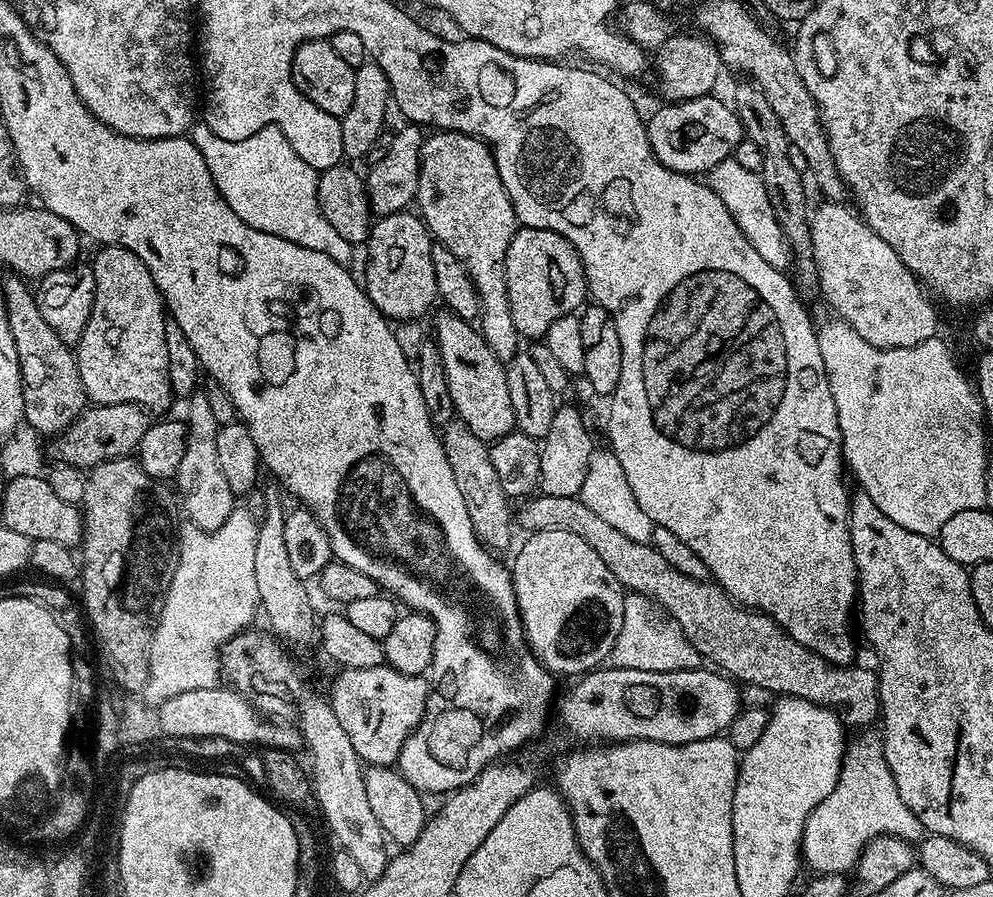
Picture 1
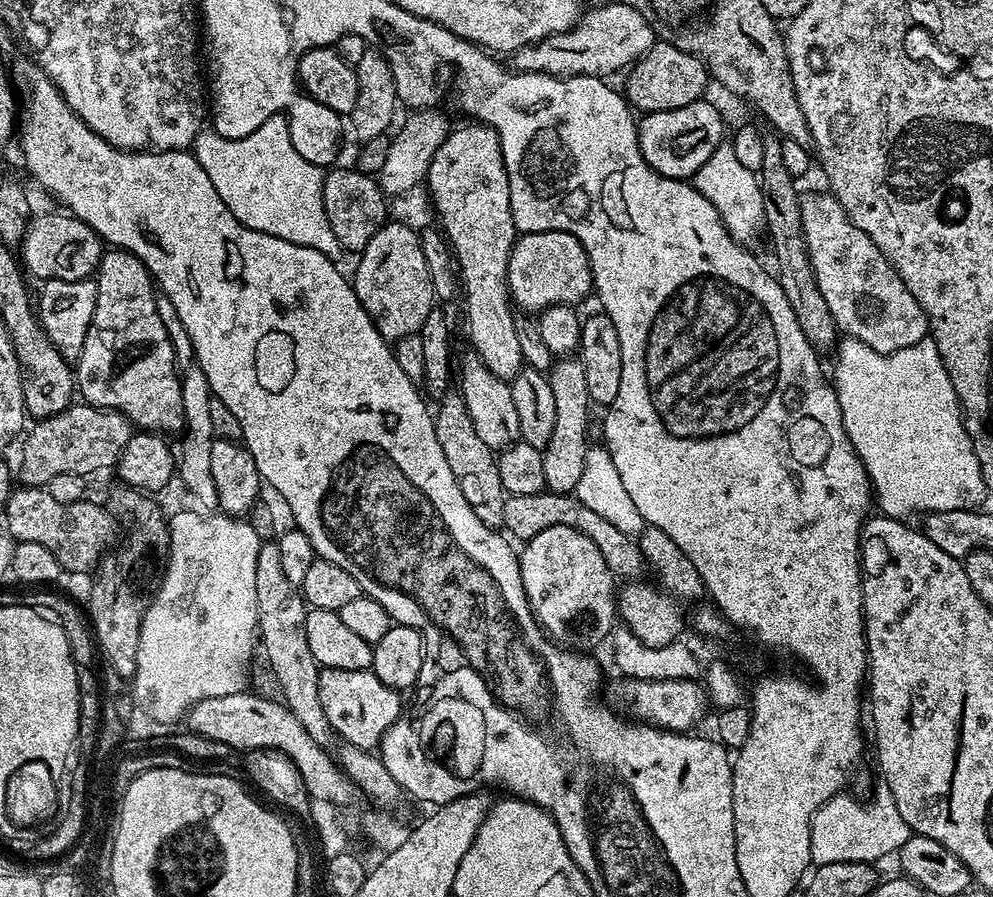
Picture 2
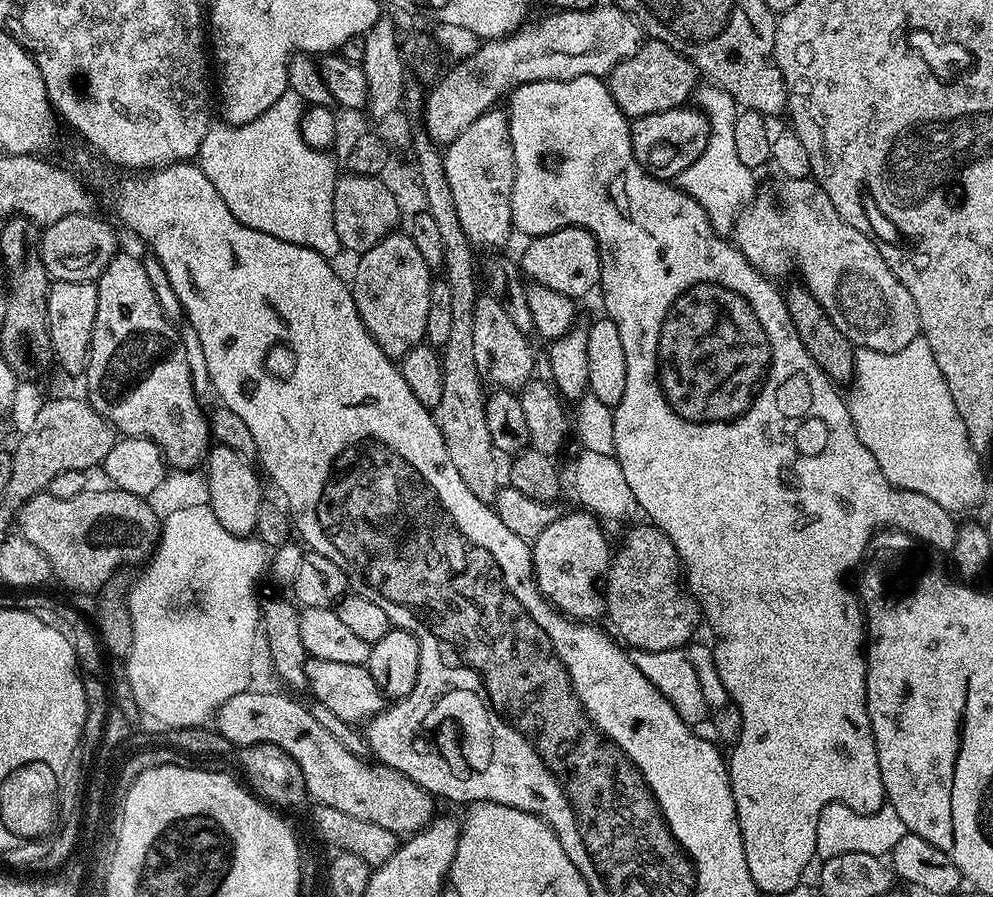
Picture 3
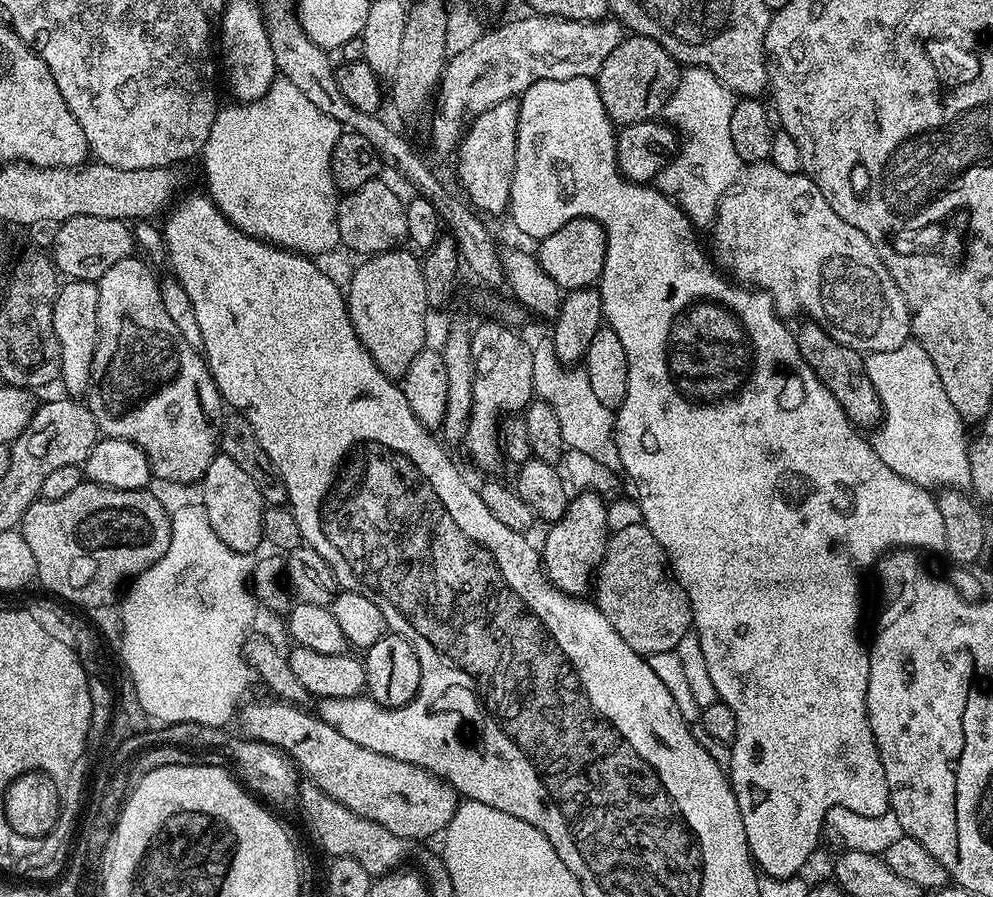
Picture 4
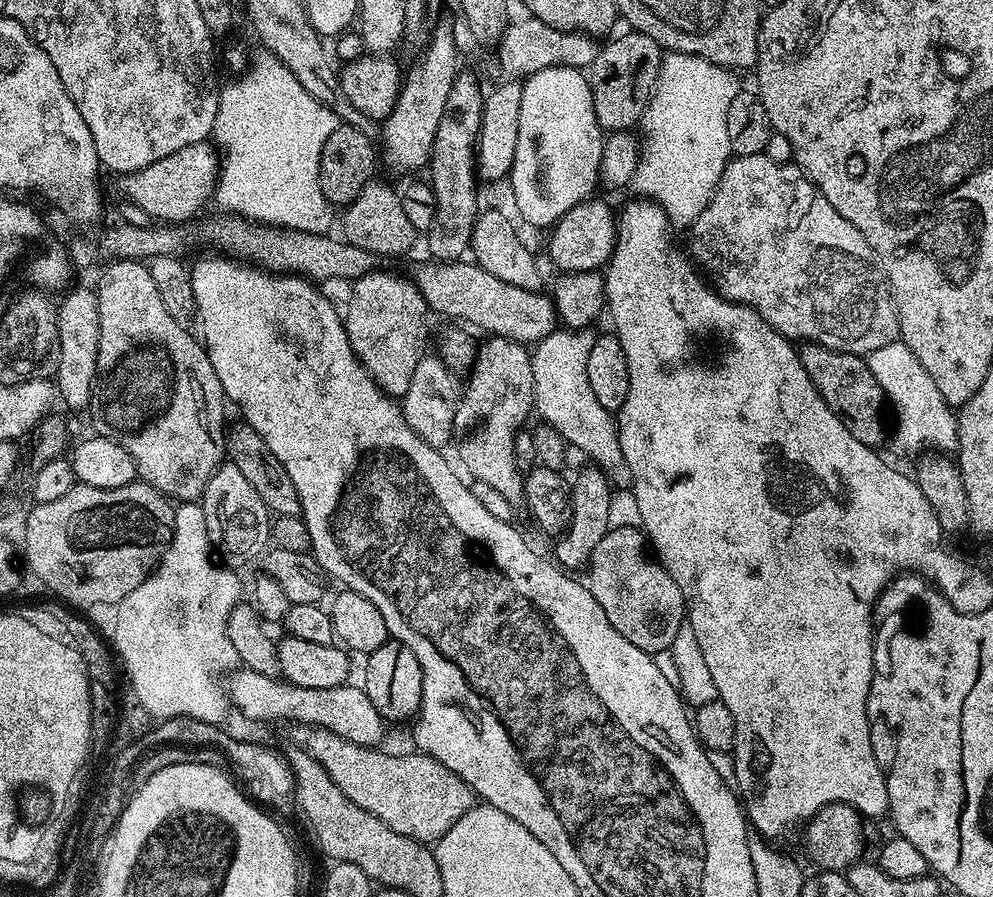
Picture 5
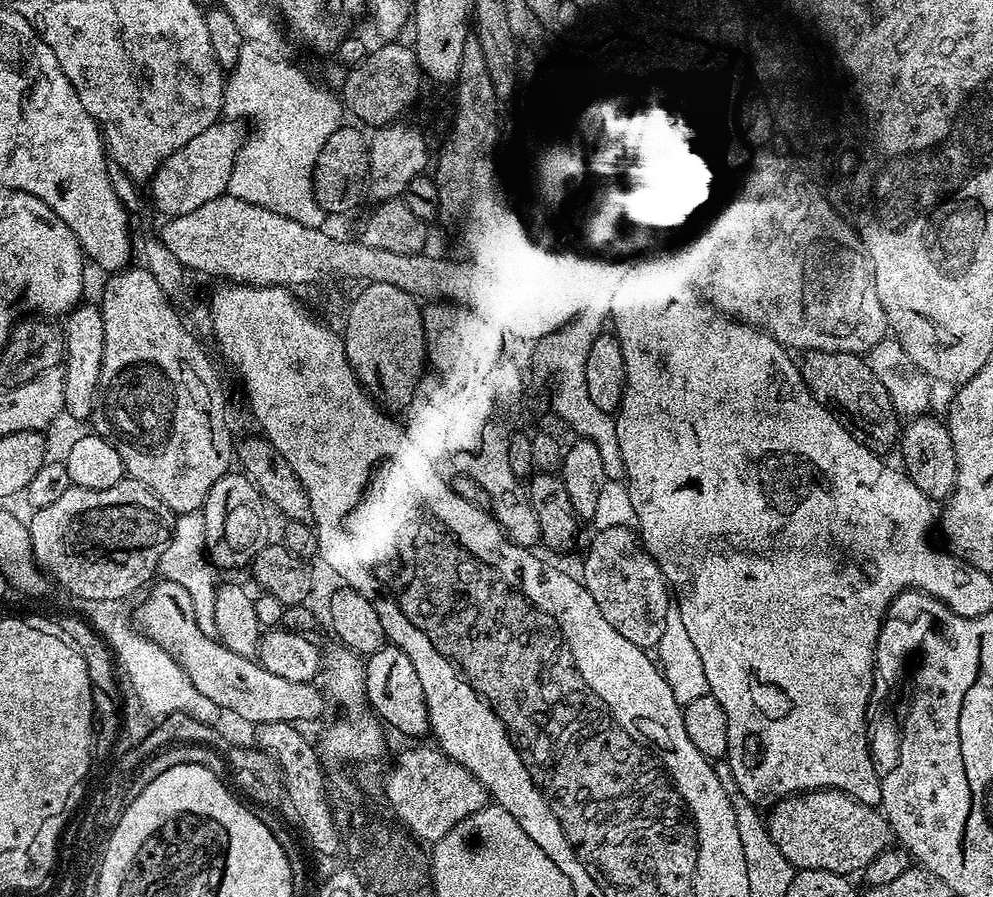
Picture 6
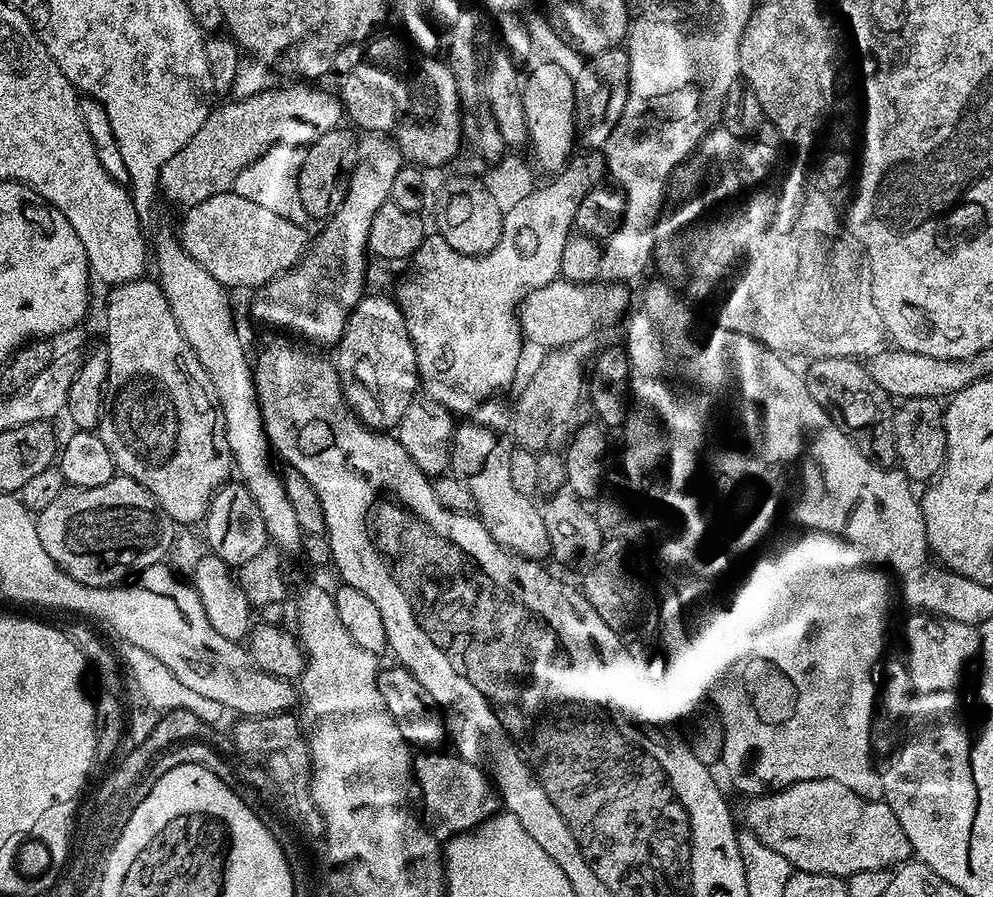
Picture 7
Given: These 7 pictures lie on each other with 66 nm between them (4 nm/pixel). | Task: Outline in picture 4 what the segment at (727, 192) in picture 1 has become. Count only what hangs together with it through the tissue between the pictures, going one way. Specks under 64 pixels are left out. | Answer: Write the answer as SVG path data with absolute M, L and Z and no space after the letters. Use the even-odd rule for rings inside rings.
M688 66L681 71L675 88L662 104L663 119L681 133L684 131L688 141L679 145L675 157L668 161L654 184L684 209L697 229L713 223L728 187L730 192L742 176L742 162L730 138L730 114L734 114L736 102L733 92L721 80L714 78L710 70Z

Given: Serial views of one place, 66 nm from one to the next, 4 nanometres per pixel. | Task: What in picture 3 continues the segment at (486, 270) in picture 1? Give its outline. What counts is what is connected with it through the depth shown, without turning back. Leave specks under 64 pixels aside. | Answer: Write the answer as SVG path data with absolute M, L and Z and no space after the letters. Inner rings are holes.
M489 110L483 112L458 138L454 138L443 149L446 181L450 186L451 197L454 198L454 209L457 210L461 230L468 242L477 245L485 244L488 248L500 248L508 240L508 235L513 235L512 222L512 191L514 190L514 150L510 142L510 126L508 125L507 111ZM480 294L477 304L474 306L474 359L477 363L477 370L485 381L488 380L496 390L520 390L533 379L532 371L536 368L536 360L532 357L532 348L529 337L523 336L521 331L510 322L509 315L502 310L498 301L489 294Z

